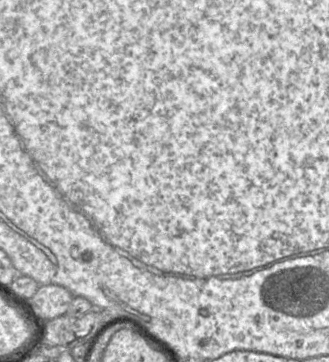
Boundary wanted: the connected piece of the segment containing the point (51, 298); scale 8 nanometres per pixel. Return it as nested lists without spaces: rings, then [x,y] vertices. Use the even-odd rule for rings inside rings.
[[[59,285],[39,286],[35,294],[26,299],[25,305],[31,318],[38,324],[64,315],[74,296]]]

